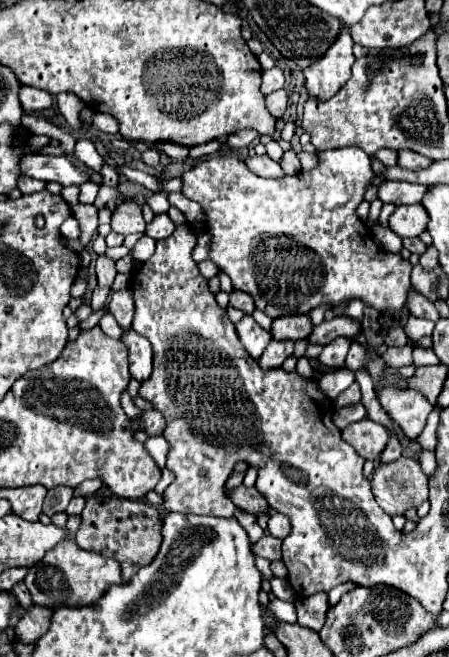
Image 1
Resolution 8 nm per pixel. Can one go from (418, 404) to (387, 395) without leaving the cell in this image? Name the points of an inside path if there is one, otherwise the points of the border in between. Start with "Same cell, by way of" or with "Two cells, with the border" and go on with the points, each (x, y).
Same cell, by way of (414, 412)

